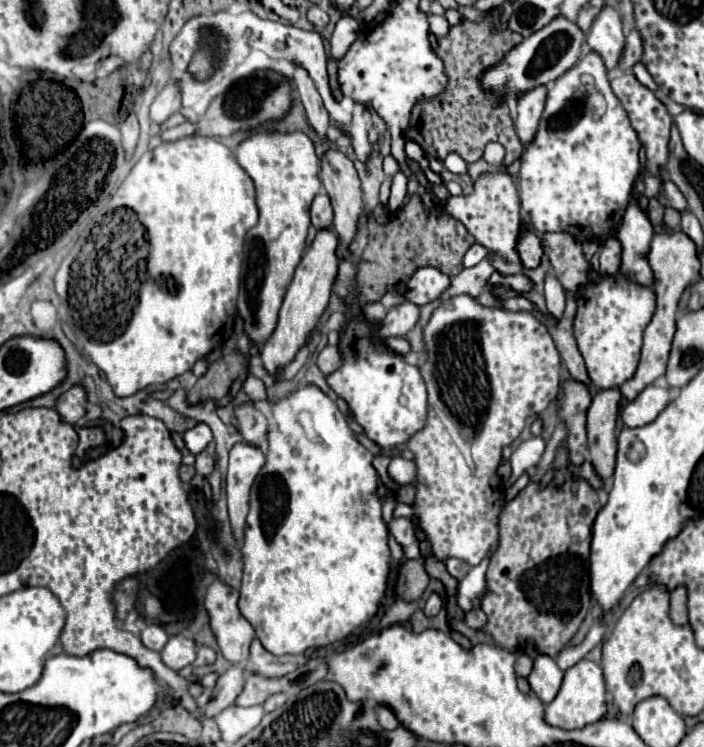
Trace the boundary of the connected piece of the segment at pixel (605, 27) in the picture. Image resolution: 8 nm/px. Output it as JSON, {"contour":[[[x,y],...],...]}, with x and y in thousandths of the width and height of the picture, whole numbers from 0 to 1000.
{"contour":[[[861,8],[849,19],[832,56],[838,59],[841,67],[847,67],[855,75],[864,94],[878,88],[884,78],[884,67],[889,64],[889,51],[884,46],[881,21],[869,8]]]}

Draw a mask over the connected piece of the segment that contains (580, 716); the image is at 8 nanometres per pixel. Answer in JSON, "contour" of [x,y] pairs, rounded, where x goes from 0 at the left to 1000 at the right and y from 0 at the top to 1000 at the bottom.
{"contour":[[[830,881],[804,897],[801,913],[790,934],[781,942],[776,942],[773,964],[790,975],[818,977],[818,975],[830,975],[835,969],[849,967],[858,956],[861,956],[861,916],[855,905],[855,894],[847,886],[838,886]]]}

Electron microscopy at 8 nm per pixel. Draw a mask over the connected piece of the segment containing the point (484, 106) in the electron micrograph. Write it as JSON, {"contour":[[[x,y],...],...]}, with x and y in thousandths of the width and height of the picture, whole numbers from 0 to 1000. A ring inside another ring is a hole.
{"contour":[[[690,19],[682,29],[656,27],[651,35],[639,37],[634,51],[622,54],[619,72],[628,78],[634,88],[636,115],[622,131],[591,139],[585,145],[582,166],[577,171],[577,185],[597,193],[605,209],[631,214],[639,203],[648,203],[662,217],[676,217],[685,212],[688,195],[693,190],[707,190],[719,198],[719,212],[713,214],[713,222],[724,222],[730,214],[741,209],[744,195],[730,177],[727,161],[722,155],[722,142],[707,142],[702,131],[690,126],[679,112],[679,102],[688,91],[705,86],[716,75],[716,70],[741,56],[741,48],[730,46],[724,37],[707,37],[710,29]]]}

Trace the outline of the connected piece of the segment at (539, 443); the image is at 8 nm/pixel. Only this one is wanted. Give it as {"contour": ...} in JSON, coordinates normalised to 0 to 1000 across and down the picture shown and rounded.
{"contour":[[[759,584],[759,586],[753,586],[753,589],[741,592],[741,594],[730,602],[730,608],[727,608],[727,613],[724,613],[724,621],[727,621],[727,637],[717,644],[717,653],[730,648],[730,645],[739,640],[741,632],[747,632],[750,627],[756,627],[759,621],[767,618],[767,613],[770,613],[770,608],[773,608],[773,597],[776,597],[773,586]]]}

